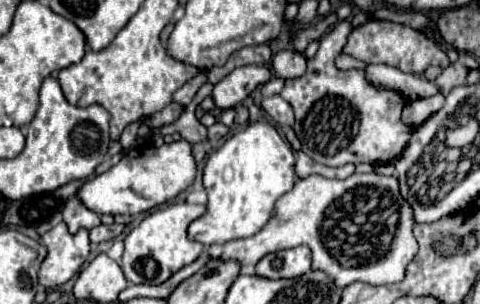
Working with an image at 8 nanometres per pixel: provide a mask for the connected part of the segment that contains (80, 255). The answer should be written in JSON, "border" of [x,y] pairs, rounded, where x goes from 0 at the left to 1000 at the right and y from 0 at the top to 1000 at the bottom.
{"border":[[[133,730],[100,757],[88,776],[88,796],[100,816],[100,836],[83,875],[79,921],[96,947],[121,947],[138,934],[188,836],[183,757],[171,750],[158,770],[146,770]]]}

